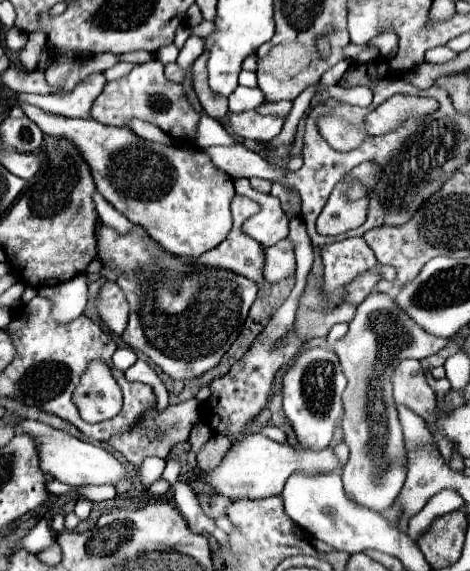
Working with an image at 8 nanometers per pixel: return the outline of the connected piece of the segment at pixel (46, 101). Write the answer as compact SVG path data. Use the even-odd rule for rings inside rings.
M92 74L86 80L82 80L72 92L68 92L68 96L66 94L38 96L38 94L18 93L18 102L30 102L30 104L50 110L54 114L86 120L86 118L92 118L90 106L94 102L94 98L102 92L106 83L104 74Z

